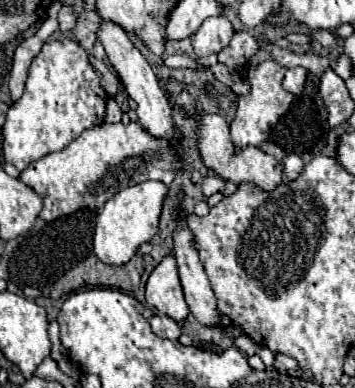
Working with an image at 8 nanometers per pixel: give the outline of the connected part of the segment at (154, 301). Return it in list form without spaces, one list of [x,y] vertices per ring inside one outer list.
[[[173,255],[163,257],[163,261],[153,269],[145,287],[145,301],[161,313],[167,313],[175,321],[183,321],[189,313],[183,299],[181,281],[177,275],[177,265]]]

